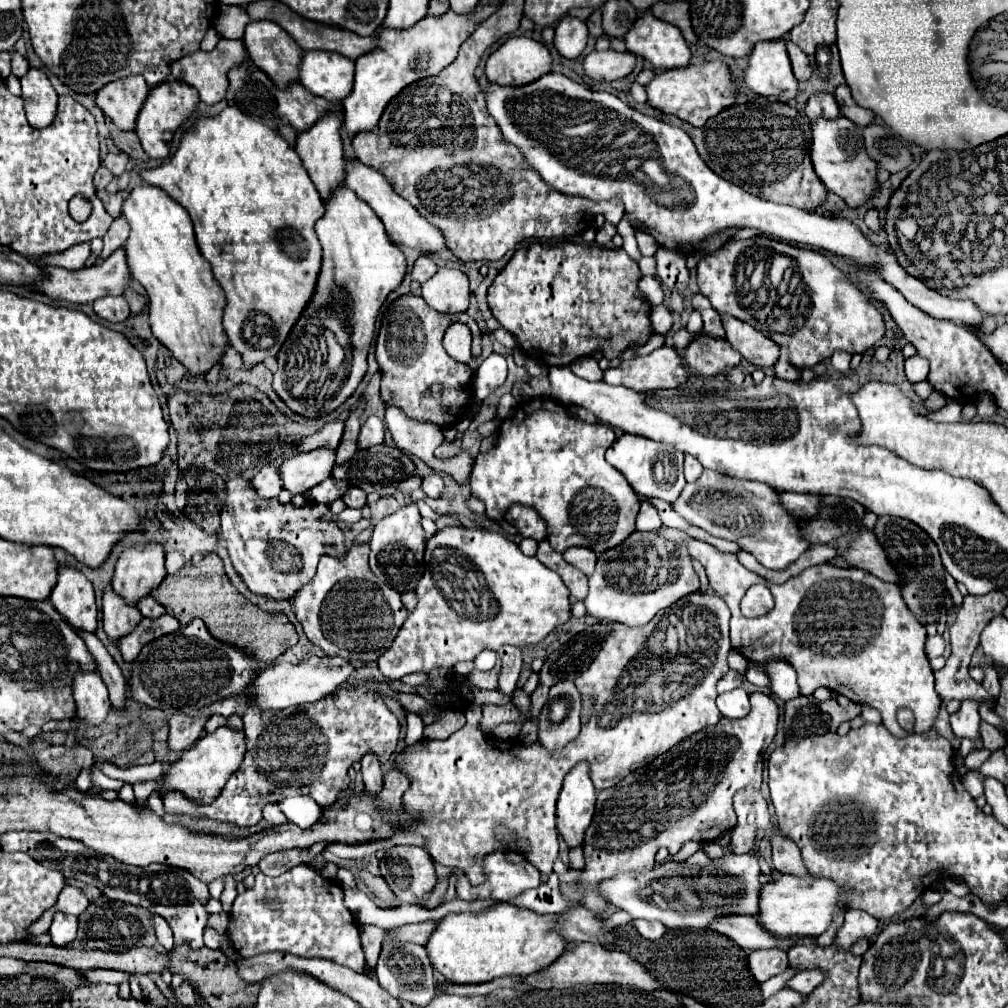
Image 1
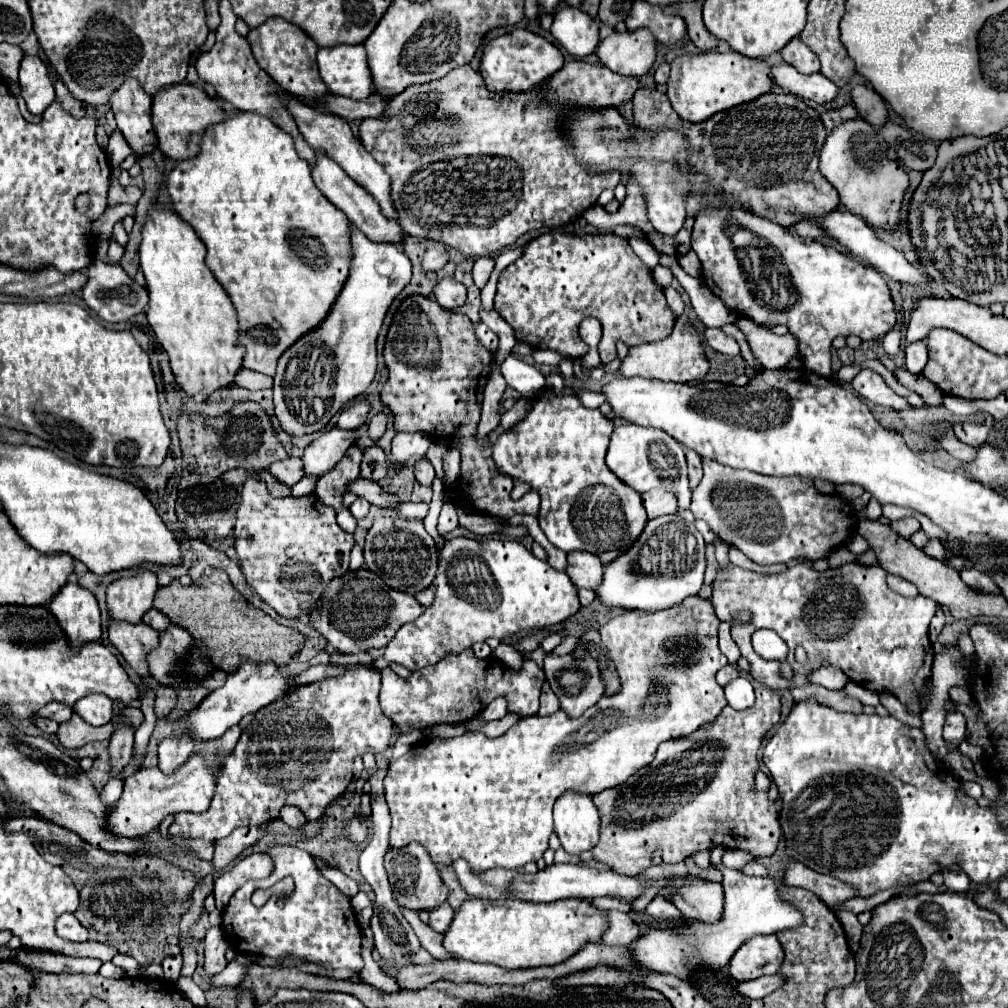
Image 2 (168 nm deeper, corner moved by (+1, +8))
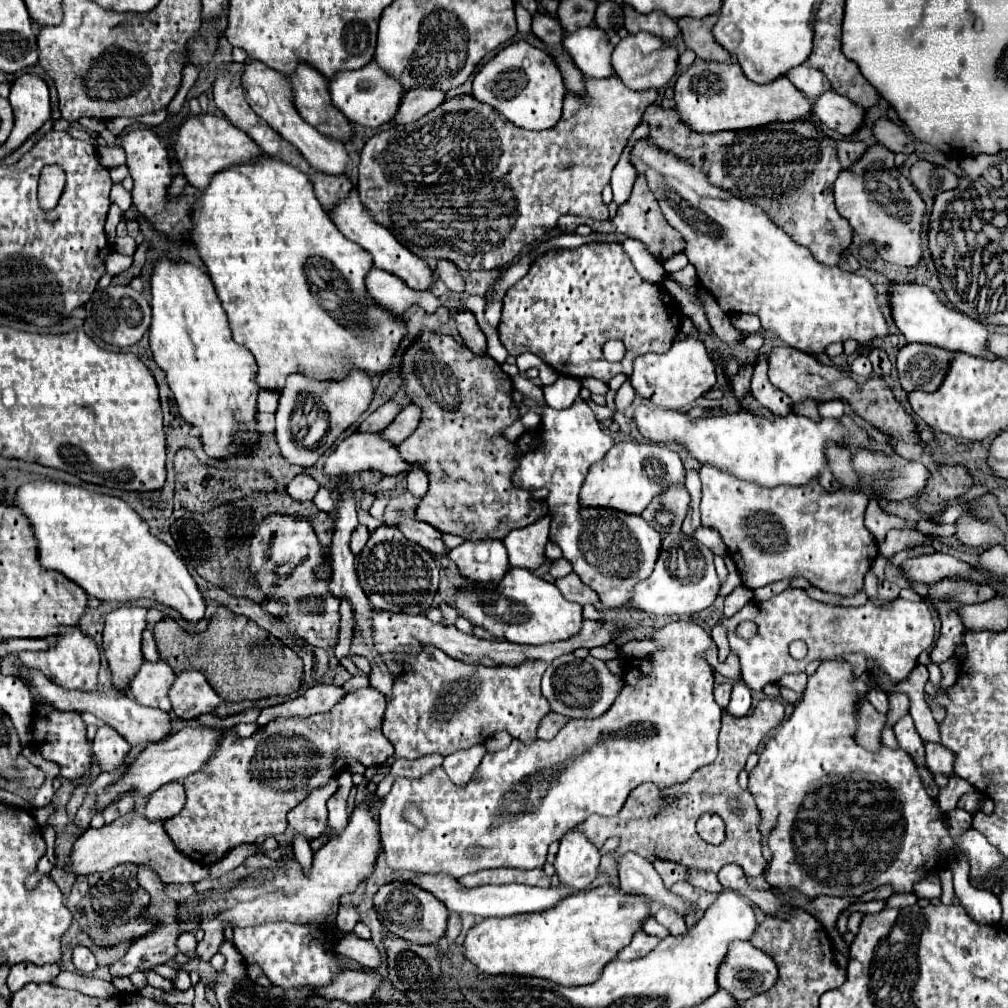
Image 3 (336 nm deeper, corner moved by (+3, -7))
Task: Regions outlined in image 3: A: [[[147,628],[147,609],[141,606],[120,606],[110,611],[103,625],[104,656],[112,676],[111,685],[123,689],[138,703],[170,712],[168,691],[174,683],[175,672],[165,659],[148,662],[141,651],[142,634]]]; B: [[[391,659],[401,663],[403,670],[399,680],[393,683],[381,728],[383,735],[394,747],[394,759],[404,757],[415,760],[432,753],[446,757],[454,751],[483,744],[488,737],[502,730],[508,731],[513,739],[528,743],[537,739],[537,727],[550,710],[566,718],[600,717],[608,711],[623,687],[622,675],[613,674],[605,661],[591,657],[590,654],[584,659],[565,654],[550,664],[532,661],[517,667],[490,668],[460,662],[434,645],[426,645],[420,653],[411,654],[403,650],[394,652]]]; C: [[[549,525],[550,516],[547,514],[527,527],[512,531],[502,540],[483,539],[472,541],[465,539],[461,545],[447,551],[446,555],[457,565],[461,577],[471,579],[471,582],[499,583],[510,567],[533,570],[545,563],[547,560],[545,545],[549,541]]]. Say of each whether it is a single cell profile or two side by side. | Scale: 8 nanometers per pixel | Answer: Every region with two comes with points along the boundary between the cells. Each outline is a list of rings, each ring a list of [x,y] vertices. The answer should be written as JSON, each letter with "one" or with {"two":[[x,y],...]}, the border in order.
{"A":{"two":[[145,660],[133,674],[126,690]]},"B":{"two":[[547,664],[540,679],[540,691],[547,700],[550,709]]},"C":{"two":[[501,540],[506,553],[511,566]]}}

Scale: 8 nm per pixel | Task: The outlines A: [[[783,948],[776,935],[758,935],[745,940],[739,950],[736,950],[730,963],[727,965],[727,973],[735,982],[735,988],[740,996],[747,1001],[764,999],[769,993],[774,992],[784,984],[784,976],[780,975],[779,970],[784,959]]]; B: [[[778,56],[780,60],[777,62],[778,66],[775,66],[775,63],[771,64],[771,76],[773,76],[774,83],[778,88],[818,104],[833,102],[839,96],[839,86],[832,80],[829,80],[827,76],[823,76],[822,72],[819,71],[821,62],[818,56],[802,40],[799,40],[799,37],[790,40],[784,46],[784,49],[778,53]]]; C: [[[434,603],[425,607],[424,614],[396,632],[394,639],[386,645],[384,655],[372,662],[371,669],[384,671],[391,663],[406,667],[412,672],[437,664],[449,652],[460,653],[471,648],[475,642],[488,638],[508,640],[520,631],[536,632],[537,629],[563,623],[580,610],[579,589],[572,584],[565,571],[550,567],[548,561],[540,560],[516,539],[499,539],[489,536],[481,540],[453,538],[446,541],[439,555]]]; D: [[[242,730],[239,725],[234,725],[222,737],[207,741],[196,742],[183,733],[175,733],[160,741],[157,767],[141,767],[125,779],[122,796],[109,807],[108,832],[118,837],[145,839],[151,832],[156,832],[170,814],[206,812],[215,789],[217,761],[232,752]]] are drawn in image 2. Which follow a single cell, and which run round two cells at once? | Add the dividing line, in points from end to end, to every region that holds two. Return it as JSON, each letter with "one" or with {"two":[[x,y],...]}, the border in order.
{"A":{"two":[[778,973],[760,975],[752,979],[737,980],[735,982]]},"B":{"two":[[780,61],[783,60],[791,64],[801,73],[807,74],[818,71]]},"C":"one","D":{"two":[[196,742],[195,750],[174,772],[165,774],[156,767]]}}

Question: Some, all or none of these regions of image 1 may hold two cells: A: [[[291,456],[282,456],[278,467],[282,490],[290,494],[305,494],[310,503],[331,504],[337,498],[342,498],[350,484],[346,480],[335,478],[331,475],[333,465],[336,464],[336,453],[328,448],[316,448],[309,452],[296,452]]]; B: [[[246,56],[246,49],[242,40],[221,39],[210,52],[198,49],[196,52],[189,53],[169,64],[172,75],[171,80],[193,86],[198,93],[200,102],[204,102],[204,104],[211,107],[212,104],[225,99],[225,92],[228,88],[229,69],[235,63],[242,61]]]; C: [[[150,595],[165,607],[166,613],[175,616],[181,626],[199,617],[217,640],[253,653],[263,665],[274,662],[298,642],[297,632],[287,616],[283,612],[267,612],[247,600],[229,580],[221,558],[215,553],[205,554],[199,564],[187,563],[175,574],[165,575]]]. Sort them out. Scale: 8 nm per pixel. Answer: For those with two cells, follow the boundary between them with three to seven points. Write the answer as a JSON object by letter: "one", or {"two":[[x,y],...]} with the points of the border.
{"A":{"two":[[332,475],[314,484],[305,493]]},"B":"one","C":"one"}

